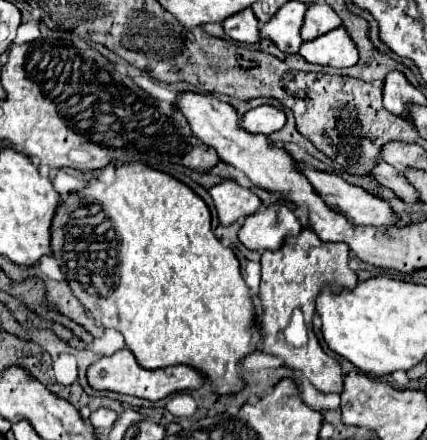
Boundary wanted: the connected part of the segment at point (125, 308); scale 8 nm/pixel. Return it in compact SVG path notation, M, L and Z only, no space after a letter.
M126 164L116 168L116 180L112 184L106 184L102 180L90 180L82 190L70 192L68 198L62 198L58 204L58 210L52 218L50 226L50 244L52 254L58 260L62 274L66 276L74 296L82 302L82 306L92 314L96 322L100 322L104 328L114 328L124 334L126 346L134 352L138 364L148 370L176 366L176 364L188 364L198 368L214 386L218 394L232 394L242 388L242 380L238 374L238 360L252 352L256 346L252 344L252 326L254 326L254 300L248 292L248 286L244 284L244 278L240 274L240 262L236 254L230 248L224 248L220 240L212 232L212 216L206 206L206 202L184 182L176 180L174 176L168 176L160 170L154 170L146 164Z

